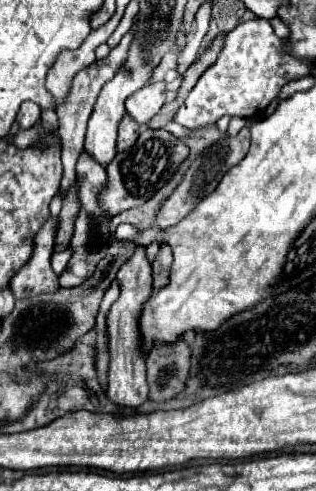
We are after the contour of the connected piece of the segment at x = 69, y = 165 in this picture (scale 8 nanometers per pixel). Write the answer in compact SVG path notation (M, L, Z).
M131 29L123 39L121 43L117 45L117 49L111 49L109 57L107 59L101 59L101 61L95 61L93 65L85 67L83 71L79 71L73 79L73 87L71 87L71 95L69 99L57 107L57 115L61 119L61 127L59 127L59 137L61 137L61 143L63 143L63 151L61 151L61 161L63 161L63 181L61 181L61 195L75 183L75 163L83 151L83 141L85 141L85 127L87 127L87 121L89 121L89 115L93 111L93 105L97 101L97 95L101 91L101 87L113 79L113 75L121 69L125 57L127 57L127 51L129 51L129 45L133 41L133 35L135 35L135 29Z

